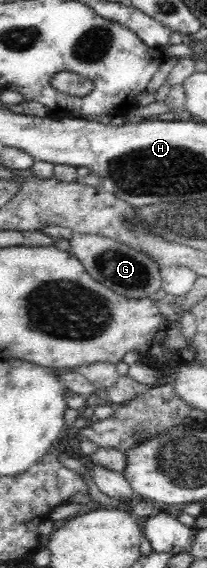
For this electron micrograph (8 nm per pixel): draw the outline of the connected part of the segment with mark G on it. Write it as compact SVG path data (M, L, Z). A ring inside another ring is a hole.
M72 233L68 241L71 246L70 252L80 260L86 272L90 273L92 278L109 286L114 292L128 298L152 299L161 289L161 268L150 255L104 236Z

